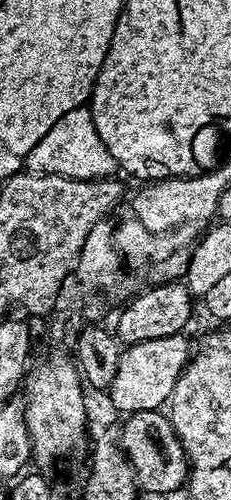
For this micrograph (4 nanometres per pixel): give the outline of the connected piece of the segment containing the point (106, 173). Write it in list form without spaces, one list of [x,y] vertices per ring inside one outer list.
[[[86,106],[60,117],[58,123],[27,153],[24,164],[29,173],[64,175],[72,179],[109,178],[118,170],[114,156],[111,156],[98,130],[94,128],[91,109]]]

